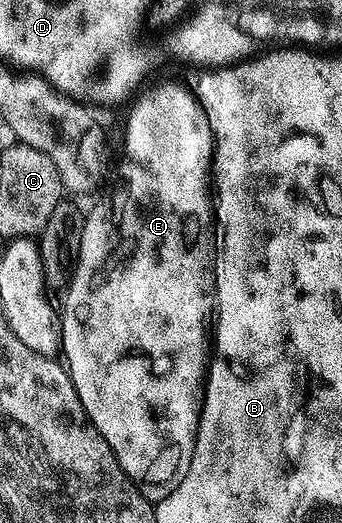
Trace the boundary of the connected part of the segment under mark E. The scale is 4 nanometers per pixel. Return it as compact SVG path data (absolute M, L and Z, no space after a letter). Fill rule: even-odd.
M162 83L151 91L145 91L133 100L134 108L126 119L126 160L118 167L118 180L115 181L114 188L90 212L85 212L82 220L78 264L74 266L74 275L65 288L66 300L62 307L60 303L60 351L63 356L66 354L64 366L70 373L70 380L80 397L80 405L90 426L102 434L104 441L108 441L118 468L137 485L138 492L157 505L176 489L176 485L180 485L180 481L184 481L188 473L196 445L202 396L206 394L206 373L212 358L212 316L216 311L213 296L216 231L215 228L214 231L210 228L210 221L212 225L212 160L216 138L207 112L193 90L190 92L178 83Z

